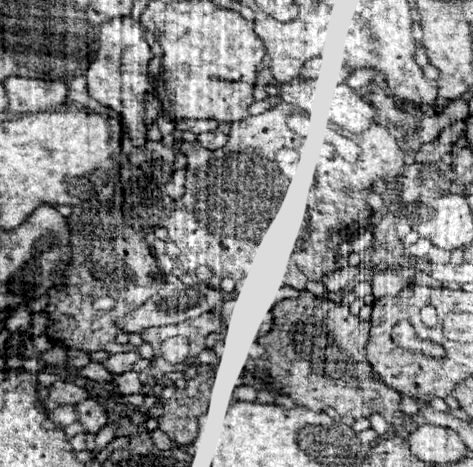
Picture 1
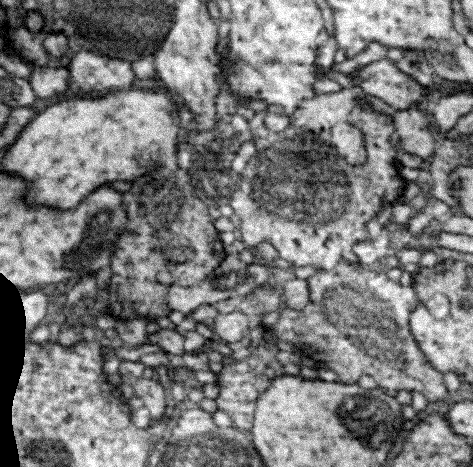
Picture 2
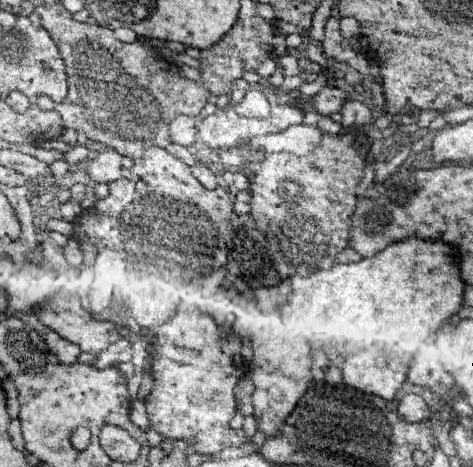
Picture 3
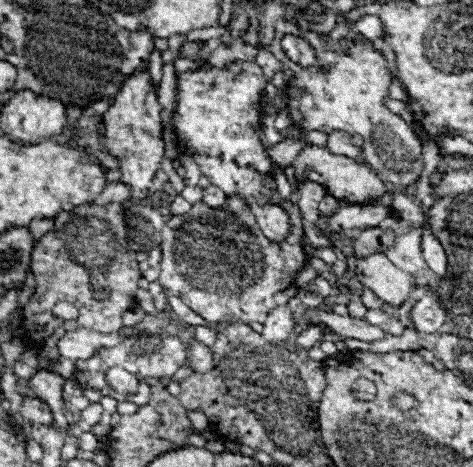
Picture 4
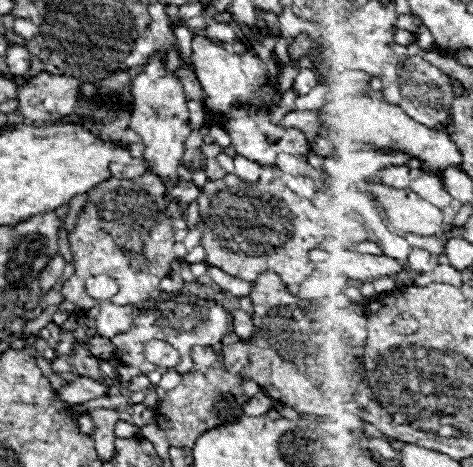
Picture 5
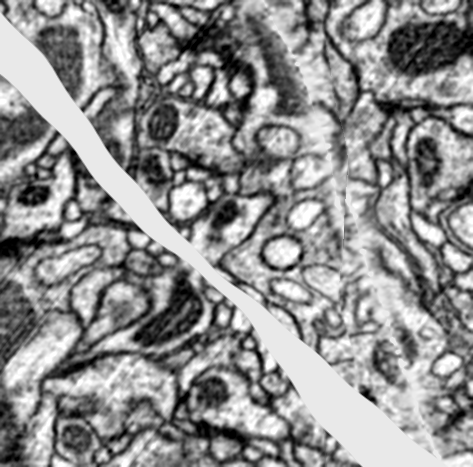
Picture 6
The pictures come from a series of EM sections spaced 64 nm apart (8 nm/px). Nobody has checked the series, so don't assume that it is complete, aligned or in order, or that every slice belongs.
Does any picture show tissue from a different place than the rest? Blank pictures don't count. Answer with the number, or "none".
6

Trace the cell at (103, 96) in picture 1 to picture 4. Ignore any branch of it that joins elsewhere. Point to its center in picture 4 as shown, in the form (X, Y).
(134, 130)

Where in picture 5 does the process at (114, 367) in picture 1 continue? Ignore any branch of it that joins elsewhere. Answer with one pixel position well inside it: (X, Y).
(89, 366)

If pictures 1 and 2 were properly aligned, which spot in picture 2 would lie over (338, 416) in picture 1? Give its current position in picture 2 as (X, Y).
(377, 388)

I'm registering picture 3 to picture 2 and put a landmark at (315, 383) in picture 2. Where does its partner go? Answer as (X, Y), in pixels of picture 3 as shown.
(174, 39)

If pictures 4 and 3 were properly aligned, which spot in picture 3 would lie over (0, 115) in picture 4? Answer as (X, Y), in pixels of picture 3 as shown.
(415, 365)

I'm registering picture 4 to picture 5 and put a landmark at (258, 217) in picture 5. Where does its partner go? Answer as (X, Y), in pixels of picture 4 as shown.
(224, 254)

